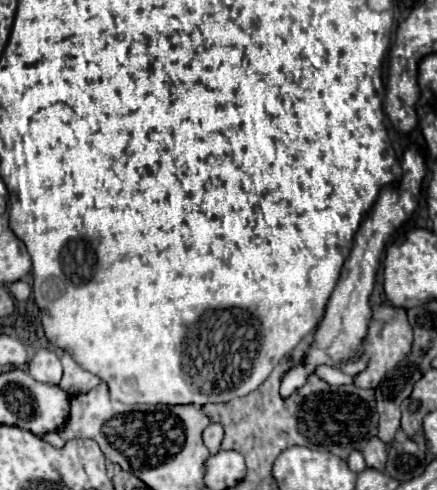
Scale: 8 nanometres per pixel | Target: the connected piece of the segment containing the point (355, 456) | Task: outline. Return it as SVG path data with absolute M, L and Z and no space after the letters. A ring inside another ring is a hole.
M352 450L350 456L348 456L348 466L352 468L352 472L362 472L366 468L366 462L364 462L364 456L360 450Z

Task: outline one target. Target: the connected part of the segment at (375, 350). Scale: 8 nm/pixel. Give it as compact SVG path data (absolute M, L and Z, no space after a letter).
M378 304L372 306L372 318L368 324L368 334L362 344L362 354L368 356L366 370L354 376L354 386L358 388L376 388L378 382L384 378L384 372L394 368L412 348L412 328L406 320L404 308L396 308L392 304Z

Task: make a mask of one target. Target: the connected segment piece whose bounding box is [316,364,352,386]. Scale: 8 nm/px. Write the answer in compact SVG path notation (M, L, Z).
M320 366L320 368L316 368L316 376L318 378L322 378L324 382L328 382L328 384L350 384L352 382L352 378L348 376L348 374L342 374L340 370L336 370L334 366Z

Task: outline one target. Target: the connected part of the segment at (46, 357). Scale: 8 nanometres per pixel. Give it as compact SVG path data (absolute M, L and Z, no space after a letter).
M46 348L38 350L36 356L28 362L28 374L38 382L58 384L62 380L62 364L58 354Z

